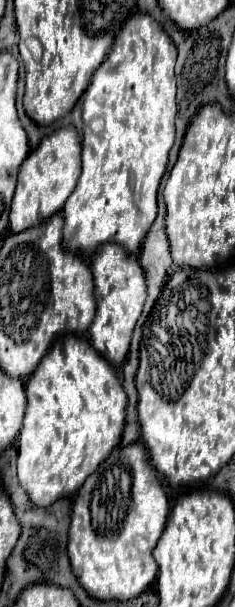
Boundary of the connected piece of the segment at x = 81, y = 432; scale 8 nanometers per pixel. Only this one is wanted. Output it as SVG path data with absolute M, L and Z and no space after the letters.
M62 336L54 348L42 358L42 364L26 382L26 416L16 440L18 450L18 480L26 488L30 500L38 506L50 506L60 496L68 498L78 492L84 480L98 470L102 460L120 444L126 418L126 392L116 372L90 348L90 342L76 336Z

